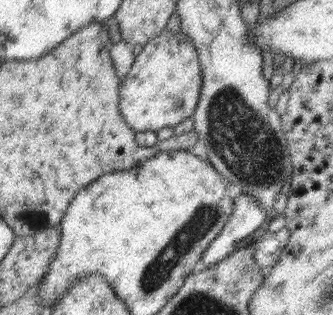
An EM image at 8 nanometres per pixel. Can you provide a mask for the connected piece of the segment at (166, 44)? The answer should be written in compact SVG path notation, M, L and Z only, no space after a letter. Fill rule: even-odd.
M162 32L150 40L142 53L135 57L131 70L122 77L118 109L126 124L136 133L158 132L164 127L175 127L193 116L202 88L201 67L189 36L182 32L170 35Z

